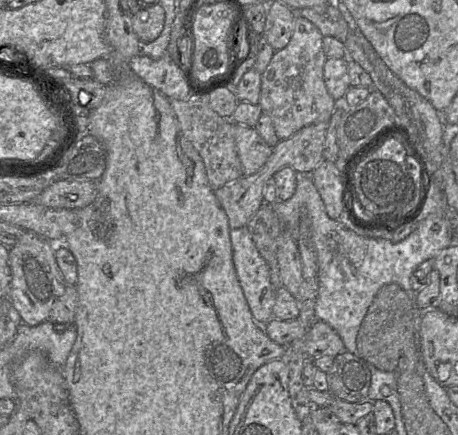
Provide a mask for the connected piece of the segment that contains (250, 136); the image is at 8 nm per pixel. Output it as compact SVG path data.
M234 123L234 140L242 165L242 176L259 171L272 154L270 147L255 128Z

